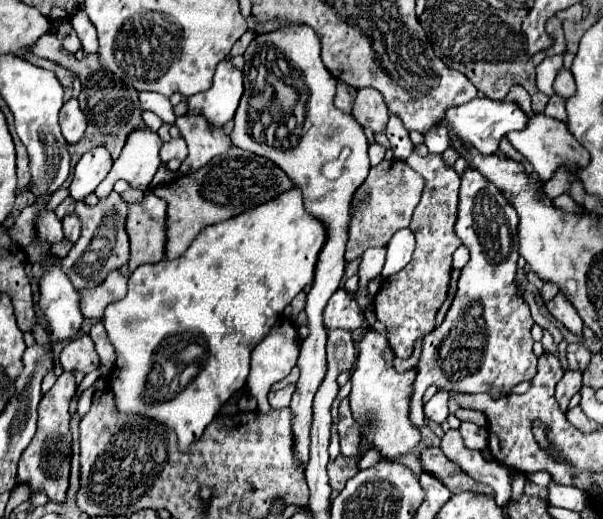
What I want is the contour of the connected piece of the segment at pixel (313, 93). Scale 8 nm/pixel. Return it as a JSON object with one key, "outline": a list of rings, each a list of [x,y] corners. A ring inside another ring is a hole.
{"outline":[[[296,25],[294,29],[280,29],[274,33],[264,33],[254,37],[248,45],[244,67],[244,95],[236,109],[232,143],[250,153],[258,153],[274,161],[284,173],[302,189],[304,209],[326,221],[328,241],[320,251],[316,263],[316,277],[306,301],[306,315],[310,335],[304,339],[300,349],[300,379],[296,383],[294,397],[290,401],[292,429],[294,429],[294,459],[306,467],[308,447],[310,447],[310,421],[312,421],[312,401],[322,377],[326,375],[326,327],[322,325],[322,311],[338,289],[344,275],[344,249],[346,249],[346,227],[350,221],[350,199],[358,185],[366,179],[368,161],[368,141],[364,129],[346,113],[332,105],[336,79],[326,71],[320,59],[320,45],[314,31],[306,25]],[[342,147],[350,147],[352,153],[344,163],[342,175],[336,181],[328,181],[322,175],[322,165],[340,155]]]}

